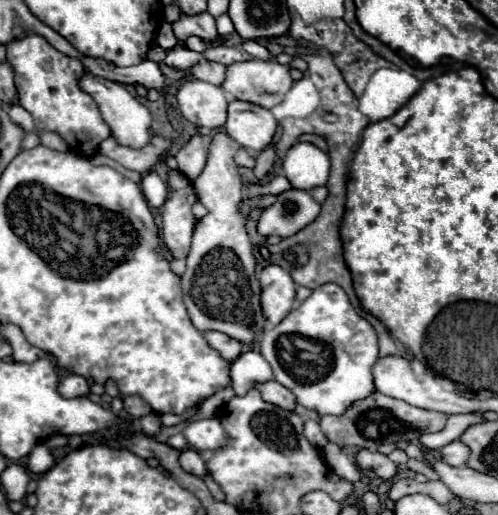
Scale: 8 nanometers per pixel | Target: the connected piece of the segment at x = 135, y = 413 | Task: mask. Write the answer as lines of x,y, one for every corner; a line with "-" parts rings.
130,395
130,397
124,397
124,411
132,417
144,417
144,415
152,413
152,407
146,401
142,401
140,397

